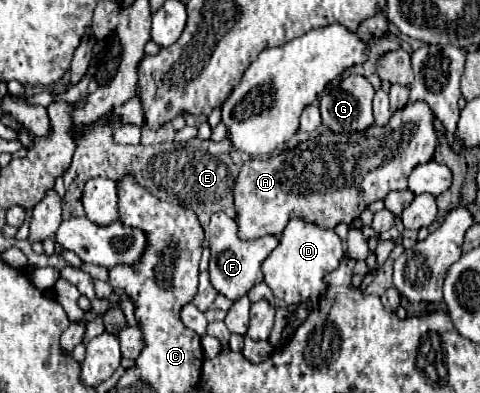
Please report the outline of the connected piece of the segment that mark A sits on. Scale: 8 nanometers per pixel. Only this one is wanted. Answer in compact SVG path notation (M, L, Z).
M409 102L405 108L397 110L385 126L371 126L363 132L353 134L323 132L321 136L301 142L295 148L285 150L269 160L245 162L235 182L239 238L255 240L267 234L281 236L281 232L293 218L301 218L321 228L335 228L341 222L351 224L371 202L383 200L393 190L405 190L409 172L433 158L433 152L437 148L437 132L433 120L435 116L425 102Z

